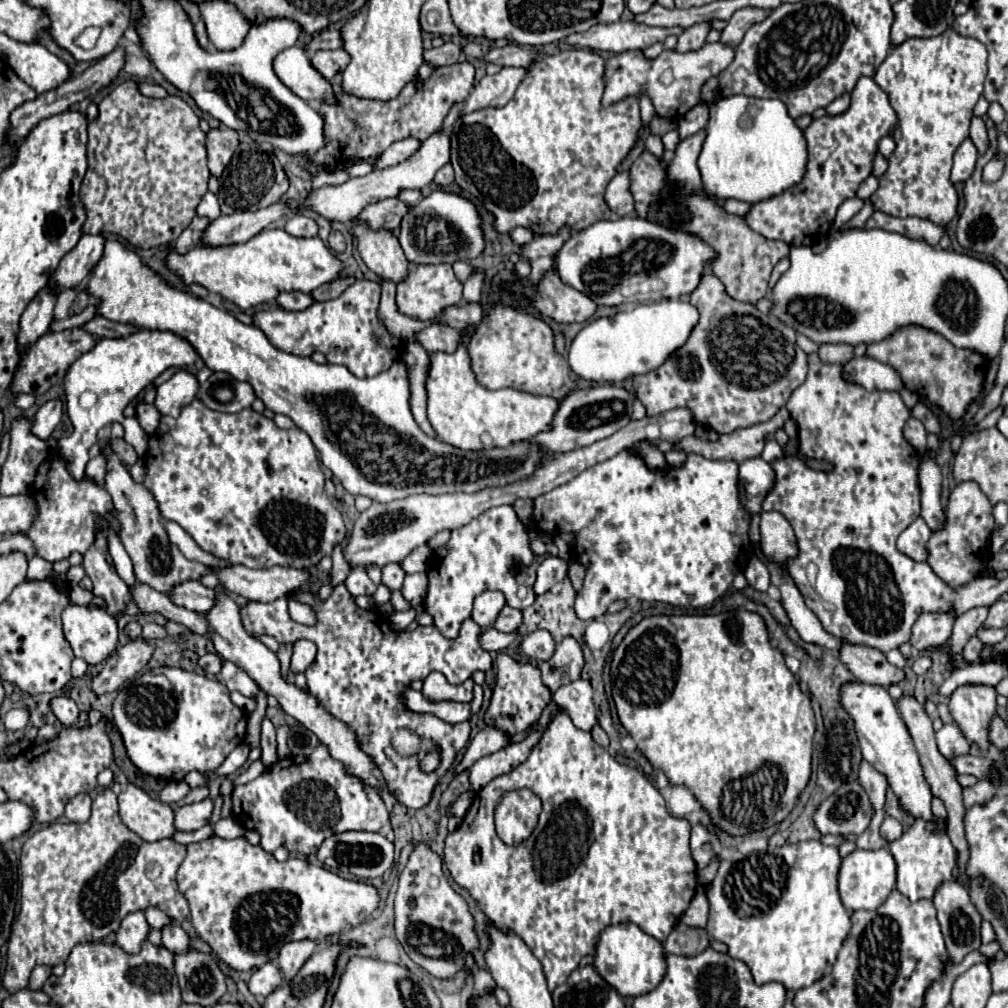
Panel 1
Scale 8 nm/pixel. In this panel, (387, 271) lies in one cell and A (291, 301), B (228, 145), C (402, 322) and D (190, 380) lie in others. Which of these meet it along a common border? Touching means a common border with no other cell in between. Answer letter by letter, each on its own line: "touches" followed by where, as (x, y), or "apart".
A: apart
B: apart
C: touches (390, 281)
D: apart

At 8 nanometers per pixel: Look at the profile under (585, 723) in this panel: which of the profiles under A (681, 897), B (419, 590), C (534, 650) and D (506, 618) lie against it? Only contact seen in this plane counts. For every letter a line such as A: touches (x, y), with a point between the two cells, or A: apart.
A: touches (573, 722)
B: apart
C: apart
D: apart

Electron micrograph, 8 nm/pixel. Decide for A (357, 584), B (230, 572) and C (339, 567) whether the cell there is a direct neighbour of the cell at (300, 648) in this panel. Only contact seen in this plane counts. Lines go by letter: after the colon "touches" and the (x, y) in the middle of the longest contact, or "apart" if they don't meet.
A: apart
B: apart
C: apart

